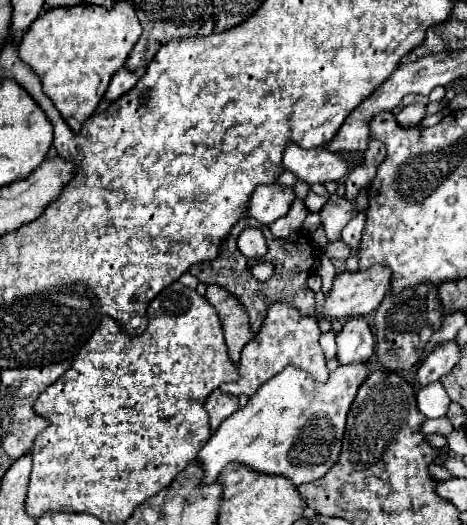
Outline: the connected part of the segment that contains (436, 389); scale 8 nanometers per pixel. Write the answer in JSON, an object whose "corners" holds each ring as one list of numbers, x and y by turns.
{"corners":[[442,383,438,385,426,385,420,389,420,413,426,419,440,419,446,415,448,405,450,405,450,397,446,395]]}

